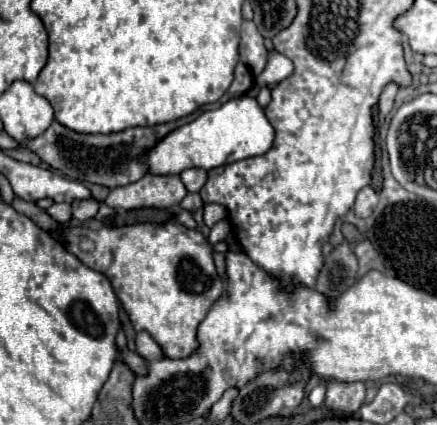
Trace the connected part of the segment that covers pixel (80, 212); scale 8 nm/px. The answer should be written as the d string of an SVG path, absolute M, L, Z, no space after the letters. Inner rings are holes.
M76 199L76 201L70 203L70 207L72 207L74 219L86 221L86 219L90 219L90 217L96 215L96 211L98 211L98 201L94 201L94 199L82 199L82 201L78 201L78 199Z

